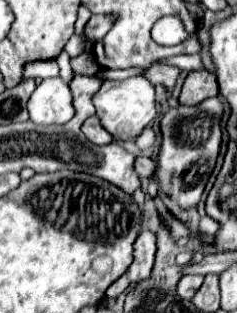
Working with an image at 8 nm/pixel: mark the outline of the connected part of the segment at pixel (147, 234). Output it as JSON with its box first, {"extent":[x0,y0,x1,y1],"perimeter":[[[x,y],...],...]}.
{"extent":[107,229,157,297],"perimeter":[[[147,229],[141,231],[141,235],[135,241],[133,265],[129,267],[127,273],[123,273],[115,283],[109,285],[107,297],[117,297],[131,283],[139,283],[139,281],[143,281],[143,279],[147,279],[151,275],[151,269],[153,269],[153,263],[155,263],[155,251],[157,251],[155,241],[157,241],[157,237],[155,237],[153,231],[147,231]]]}

